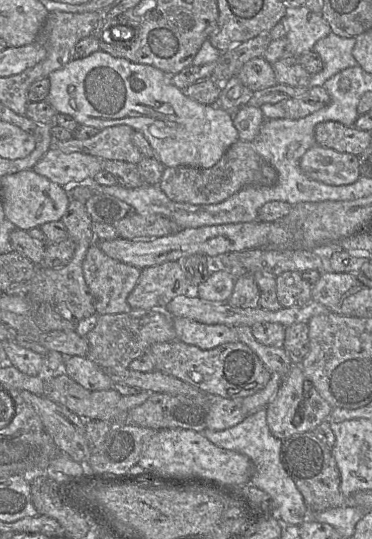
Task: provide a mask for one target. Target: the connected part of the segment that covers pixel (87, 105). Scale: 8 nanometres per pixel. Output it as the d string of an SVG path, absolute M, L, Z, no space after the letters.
M101 50L83 59L72 59L49 77L48 103L58 112L71 116L78 125L102 130L128 125L143 133L156 159L166 167L213 167L239 140L233 114L217 106L190 99L169 82L161 70L113 57Z

